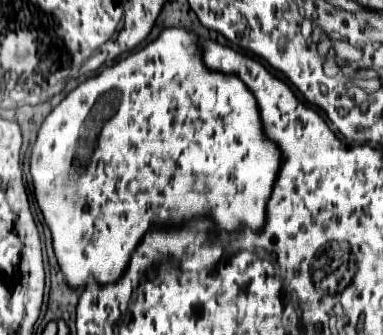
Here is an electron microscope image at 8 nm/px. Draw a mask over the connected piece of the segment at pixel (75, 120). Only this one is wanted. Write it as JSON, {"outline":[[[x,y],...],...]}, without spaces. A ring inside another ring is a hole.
{"outline":[[[166,27],[166,29],[164,29],[164,31],[162,31],[162,33],[160,33],[160,35],[158,35],[158,39],[154,39],[154,41],[150,41],[150,43],[148,43],[148,45],[144,45],[144,47],[142,47],[142,49],[138,49],[138,51],[134,51],[134,53],[130,53],[130,55],[128,55],[128,57],[124,57],[124,59],[120,59],[120,61],[116,61],[116,63],[114,63],[114,65],[112,65],[112,67],[106,67],[106,69],[104,69],[104,71],[100,71],[100,73],[98,73],[98,75],[96,75],[96,77],[90,77],[90,79],[86,79],[86,81],[82,81],[82,83],[80,83],[80,85],[78,85],[78,87],[76,87],[76,89],[72,89],[72,91],[70,91],[70,93],[68,93],[68,95],[66,95],[66,97],[64,97],[64,99],[62,99],[62,101],[60,101],[60,103],[58,103],[58,105],[56,105],[56,107],[54,107],[54,109],[52,109],[52,111],[50,111],[50,113],[48,113],[48,117],[46,117],[46,119],[44,119],[44,121],[42,121],[42,125],[40,125],[40,129],[38,129],[38,137],[36,137],[36,143],[34,143],[34,147],[32,147],[32,153],[30,153],[30,173],[32,173],[32,183],[34,183],[34,197],[36,197],[36,203],[38,203],[38,207],[40,207],[40,211],[42,211],[42,215],[44,215],[44,221],[46,221],[46,225],[48,225],[48,229],[50,229],[50,233],[52,233],[52,247],[54,247],[54,255],[56,255],[56,259],[58,259],[58,265],[60,265],[60,271],[62,271],[62,275],[64,275],[64,281],[66,281],[66,285],[68,285],[68,287],[70,287],[70,289],[74,289],[74,291],[78,291],[78,293],[80,293],[80,291],[82,291],[82,289],[86,289],[86,283],[88,283],[88,281],[90,281],[90,279],[94,279],[94,281],[96,281],[96,283],[100,283],[100,285],[106,285],[106,283],[116,283],[116,281],[118,281],[118,279],[120,279],[120,277],[122,277],[122,273],[124,273],[124,271],[126,271],[126,267],[128,267],[128,261],[130,261],[130,257],[132,257],[132,253],[134,253],[134,249],[136,249],[136,245],[138,245],[138,243],[140,243],[140,241],[142,241],[142,237],[144,237],[144,235],[146,235],[146,231],[148,231],[148,229],[150,229],[150,227],[154,227],[154,225],[162,225],[162,227],[180,227],[180,225],[184,225],[184,223],[186,223],[186,221],[190,221],[190,219],[194,219],[194,217],[210,217],[210,219],[212,219],[212,221],[214,221],[214,233],[216,233],[216,234],[218,234],[218,235],[219,235],[219,234],[221,234],[221,233],[222,233],[222,232],[223,232],[223,231],[224,231],[224,232],[225,232],[225,231],[226,231],[226,233],[233,233],[233,232],[234,232],[234,233],[238,233],[238,231],[240,231],[240,229],[242,229],[242,227],[248,227],[248,229],[252,229],[252,231],[260,231],[260,229],[262,229],[262,225],[264,225],[264,211],[266,211],[266,203],[268,203],[268,199],[270,199],[270,193],[272,193],[272,187],[274,187],[274,181],[276,181],[276,177],[278,177],[278,169],[280,169],[280,149],[278,149],[278,145],[276,145],[276,143],[274,143],[274,141],[270,141],[270,139],[268,139],[268,137],[266,137],[266,133],[264,133],[264,127],[262,127],[262,119],[260,119],[260,111],[258,111],[258,103],[256,103],[256,97],[254,97],[254,93],[252,93],[252,91],[250,91],[250,89],[248,89],[248,87],[246,87],[246,85],[244,85],[244,83],[242,83],[242,81],[240,81],[240,79],[238,79],[238,77],[236,77],[236,75],[234,75],[234,73],[220,73],[220,71],[212,71],[212,69],[208,69],[208,67],[206,67],[206,65],[204,65],[204,61],[202,61],[202,49],[198,49],[198,47],[200,47],[200,41],[198,41],[198,35],[194,35],[194,33],[192,33],[192,31],[190,31],[190,29],[180,29],[180,27]],[[84,127],[87,127],[87,129],[86,129],[86,130],[87,130],[87,135],[86,135],[86,133],[85,133],[85,135],[84,135],[84,137],[83,137],[83,138],[86,138],[86,139],[87,139],[87,137],[89,137],[89,136],[90,136],[90,135],[91,135],[91,137],[92,137],[92,138],[94,138],[94,139],[96,139],[96,140],[95,140],[95,142],[94,142],[94,143],[93,143],[93,141],[91,141],[91,142],[90,142],[90,141],[89,141],[89,143],[88,143],[88,141],[84,141],[84,139],[83,139],[83,143],[86,143],[86,153],[92,153],[92,151],[93,151],[93,150],[92,150],[92,149],[94,149],[94,155],[92,155],[92,159],[90,159],[90,163],[88,163],[88,167],[86,167],[86,171],[84,171],[84,175],[82,175],[82,177],[86,177],[86,179],[84,179],[84,181],[70,181],[70,153],[74,153],[74,157],[76,157],[76,151],[78,151],[78,143],[80,143],[80,137],[82,137],[82,131],[84,131]]]}

